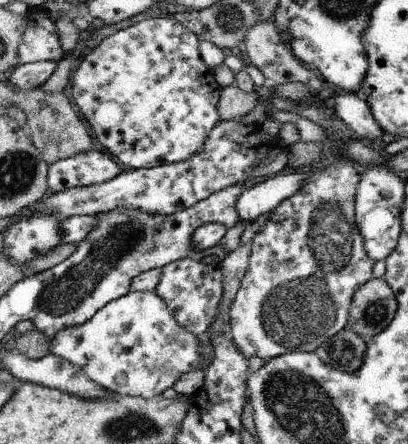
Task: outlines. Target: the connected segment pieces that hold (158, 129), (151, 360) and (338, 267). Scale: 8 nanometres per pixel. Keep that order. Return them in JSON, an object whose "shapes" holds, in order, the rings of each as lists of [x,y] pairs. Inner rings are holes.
{"shapes":[[[[170,13],[140,17],[137,20],[134,19],[133,26],[119,30],[116,34],[104,38],[99,46],[92,51],[85,51],[80,56],[79,62],[71,74],[70,83],[72,89],[71,99],[74,100],[74,104],[80,108],[80,112],[88,120],[88,124],[90,124],[96,140],[100,142],[100,145],[104,148],[104,152],[116,158],[120,166],[124,163],[132,169],[145,169],[161,164],[186,160],[202,148],[204,141],[207,141],[214,126],[221,121],[216,110],[216,104],[218,104],[220,92],[222,92],[223,88],[216,82],[213,70],[204,62],[204,59],[199,53],[198,37],[183,24],[180,24]]],[[[130,291],[109,302],[88,322],[60,331],[50,340],[49,352],[65,358],[99,387],[120,397],[160,398],[181,374],[208,366],[199,337],[176,322],[165,300],[154,291]]],[[[340,157],[340,163],[330,164],[324,160],[310,171],[310,176],[305,179],[301,189],[290,198],[284,199],[272,212],[264,224],[263,229],[256,234],[251,243],[251,253],[246,274],[243,276],[240,288],[234,297],[229,312],[230,338],[241,350],[247,359],[258,356],[264,361],[277,357],[290,351],[315,351],[328,338],[347,328],[350,305],[354,293],[365,283],[372,279],[372,265],[375,263],[364,248],[361,232],[355,219],[355,196],[358,183],[361,179],[362,165]]]]}

